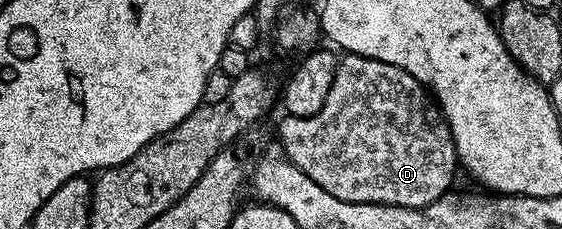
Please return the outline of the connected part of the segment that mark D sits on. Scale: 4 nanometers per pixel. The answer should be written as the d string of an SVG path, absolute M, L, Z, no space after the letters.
M349 53L343 54L338 60L336 77L332 81L332 89L328 89L328 97L324 97L324 105L320 113L309 115L308 117L296 117L295 115L286 115L283 123L278 127L280 146L290 158L320 189L332 193L332 197L340 197L340 201L349 203L383 203L384 205L398 205L400 207L423 207L432 201L436 201L441 195L447 194L451 190L450 182L454 179L454 170L459 170L460 164L458 154L454 148L454 138L450 132L450 126L446 124L446 119L435 100L431 98L425 87L417 83L411 75L404 73L396 65L388 65L384 61L376 61L368 57L360 57Z

